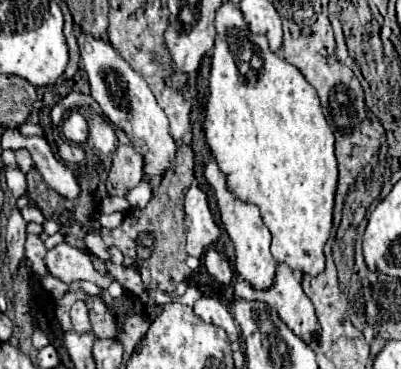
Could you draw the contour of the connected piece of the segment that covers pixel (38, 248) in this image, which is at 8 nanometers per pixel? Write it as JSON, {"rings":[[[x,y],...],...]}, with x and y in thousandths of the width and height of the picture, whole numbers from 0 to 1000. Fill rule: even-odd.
{"rings":[[[70,631],[65,637],[65,696],[80,707],[90,751],[110,751],[120,740],[115,718],[110,718],[110,691],[115,691],[115,669],[110,669],[105,648],[95,637]]]}

